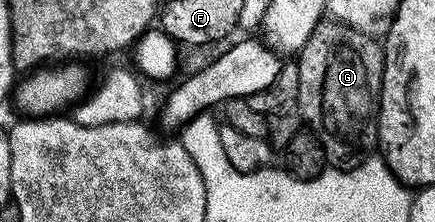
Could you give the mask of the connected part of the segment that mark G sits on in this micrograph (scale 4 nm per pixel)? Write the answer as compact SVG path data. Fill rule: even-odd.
M324 19L317 26L316 30L309 37L309 41L301 47L298 52L300 62L296 65L296 94L294 100L300 113L304 117L304 125L311 132L315 133L316 138L322 143L324 148L325 162L333 169L353 169L362 164L367 157L373 156L374 150L378 145L380 135L380 88L382 87L382 79L384 78L384 46L375 37L371 37L369 33L363 33L357 29L351 29L349 25L343 25L341 21Z

